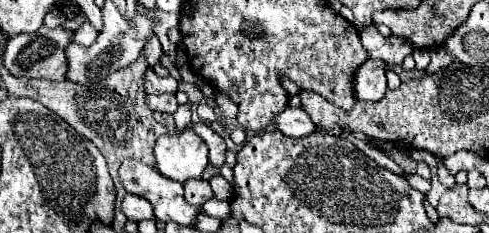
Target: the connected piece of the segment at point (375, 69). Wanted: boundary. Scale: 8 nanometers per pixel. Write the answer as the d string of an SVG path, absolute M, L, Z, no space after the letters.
M367 60L359 70L355 70L355 98L357 100L381 100L387 92L387 78L385 78L385 62Z

